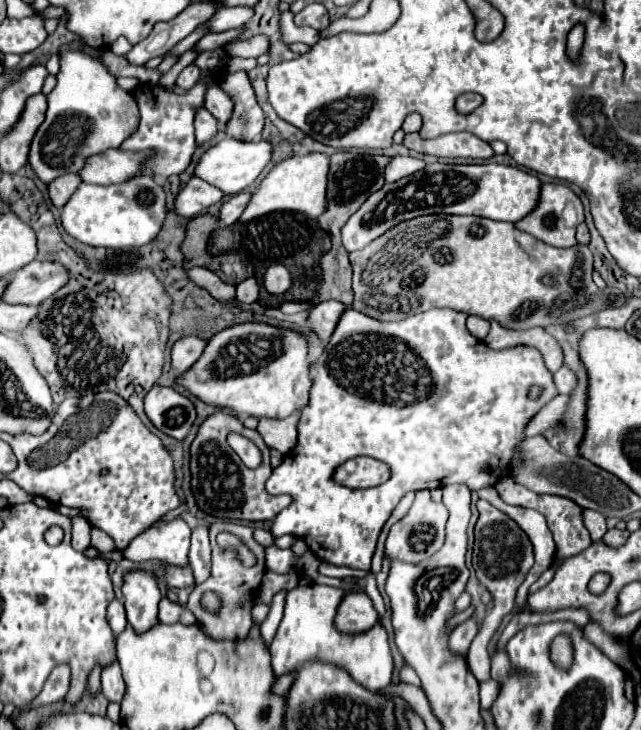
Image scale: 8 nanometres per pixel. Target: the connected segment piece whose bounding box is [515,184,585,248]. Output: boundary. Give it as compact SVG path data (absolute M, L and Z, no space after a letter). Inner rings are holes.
M543 184L541 186L541 204L537 204L537 210L533 210L533 214L529 218L523 218L521 222L517 222L515 226L519 230L525 230L527 234L533 234L535 238L557 246L557 248L565 248L565 246L573 246L577 244L575 240L575 228L577 222L583 222L585 214L583 214L583 204L579 200L579 196L565 184ZM569 218L575 218L575 224L567 224Z

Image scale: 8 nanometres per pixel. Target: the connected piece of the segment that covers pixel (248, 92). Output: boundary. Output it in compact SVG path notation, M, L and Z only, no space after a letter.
M245 70L225 76L225 86L221 86L235 102L233 118L227 124L227 134L239 140L255 140L263 130L265 114L257 104L255 90L251 86L249 74Z

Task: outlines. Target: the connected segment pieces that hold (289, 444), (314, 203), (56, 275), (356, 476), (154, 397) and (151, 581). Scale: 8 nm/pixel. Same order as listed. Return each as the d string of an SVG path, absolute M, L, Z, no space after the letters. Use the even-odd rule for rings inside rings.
M293 414L289 418L283 418L283 420L275 420L275 418L263 418L259 420L259 426L257 430L261 432L263 440L275 448L271 450L271 466L277 468L283 460L283 454L289 454L295 444L297 444L297 436L299 436L299 418L301 414ZM279 450L279 452L277 452Z
M311 152L307 156L291 156L277 164L261 182L261 186L253 192L253 198L239 222L253 220L257 216L277 212L277 210L293 210L303 212L309 218L319 218L327 208L327 180L329 180L329 156Z
M33 260L29 266L23 266L21 270L17 270L17 274L11 276L3 300L9 304L41 304L43 300L51 298L57 290L61 290L67 282L69 282L69 270L61 262Z
M360 456L343 462L335 472L333 480L347 488L373 488L391 478L391 468L368 456Z
M159 384L145 396L145 412L161 432L177 440L185 440L197 418L195 406L187 396Z
M131 572L125 576L123 584L125 612L127 620L137 634L143 634L159 624L159 600L161 590L155 578L147 572Z

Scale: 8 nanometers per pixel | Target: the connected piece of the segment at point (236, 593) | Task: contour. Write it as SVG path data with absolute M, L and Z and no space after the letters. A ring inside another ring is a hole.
M219 520L219 522L213 522L211 528L209 528L209 536L211 536L211 546L213 546L213 568L211 568L211 576L205 580L202 584L196 585L193 588L193 592L189 594L189 600L187 600L187 608L195 614L197 622L207 630L207 634L211 638L229 638L229 640L241 640L245 638L245 634L249 632L249 628L253 626L253 618L251 618L251 610L255 606L255 598L257 598L257 592L259 592L259 586L261 586L261 580L263 580L263 574L265 574L265 546L261 546L259 542L255 542L253 538L253 528L249 526L243 526L243 524L237 524L237 522L229 522L229 520ZM221 530L229 530L237 536L241 536L241 540L251 548L251 552L257 556L257 564L255 568L245 568L237 556L235 550L231 548L221 548L217 542L215 542L215 536L221 532ZM205 590L215 590L217 594L221 594L223 598L223 608L219 614L209 614L205 610L201 610L199 606L199 600L201 600L201 594Z

